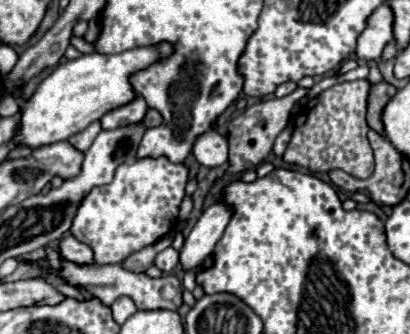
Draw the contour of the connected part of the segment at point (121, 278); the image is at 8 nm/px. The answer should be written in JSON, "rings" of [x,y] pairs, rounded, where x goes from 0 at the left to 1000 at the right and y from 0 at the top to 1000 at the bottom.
{"rings":[[[151,778],[151,814],[146,814],[171,850],[200,856],[210,874],[239,886],[254,910],[273,910],[288,886],[317,886],[337,928],[434,928],[444,910],[444,850],[429,826],[395,826],[395,832],[366,832],[356,820],[337,814],[307,814],[293,790],[263,790],[263,796],[239,796],[239,790],[210,790],[210,796],[185,796],[180,784]]]}

